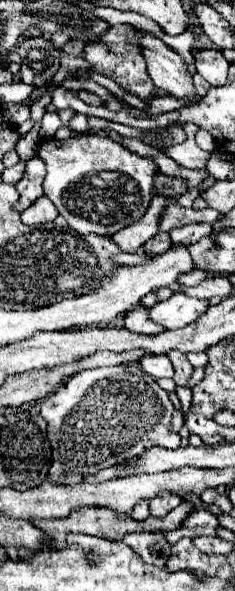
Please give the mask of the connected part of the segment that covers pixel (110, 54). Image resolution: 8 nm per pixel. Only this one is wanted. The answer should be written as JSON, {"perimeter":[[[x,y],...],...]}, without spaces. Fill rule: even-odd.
{"perimeter":[[[128,24],[108,28],[108,32],[104,36],[100,36],[100,42],[92,42],[86,46],[84,58],[92,64],[94,72],[114,78],[124,90],[128,90],[130,94],[134,94],[138,98],[148,100],[148,96],[154,92],[154,82],[150,80],[150,76],[146,72],[146,60],[142,58],[140,48],[138,48],[138,34]]]}

